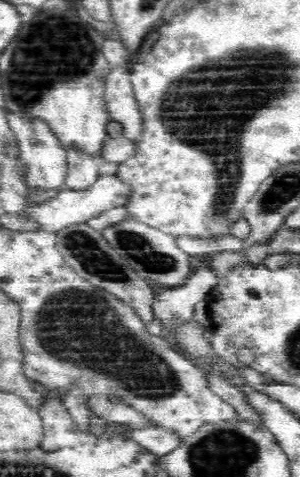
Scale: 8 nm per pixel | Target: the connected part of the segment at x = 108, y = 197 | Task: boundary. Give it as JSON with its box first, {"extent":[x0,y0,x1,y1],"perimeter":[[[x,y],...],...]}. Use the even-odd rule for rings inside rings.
{"extent":[31,174,134,233],"perimeter":[[[104,174],[100,175],[100,178],[88,190],[84,190],[84,192],[59,191],[55,198],[39,204],[39,208],[36,208],[36,211],[32,212],[31,216],[42,223],[44,231],[56,233],[57,230],[65,226],[86,223],[90,218],[94,218],[102,214],[102,212],[126,206],[126,204],[130,204],[132,196],[134,196],[134,185],[132,183],[120,179],[117,174]]]}

